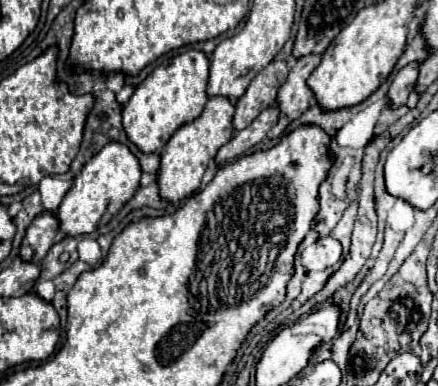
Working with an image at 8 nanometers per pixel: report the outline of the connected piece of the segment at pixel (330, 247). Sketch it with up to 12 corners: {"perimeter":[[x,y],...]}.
{"perimeter":[[322,237],[302,253],[308,271],[332,267],[342,257],[334,237]]}

